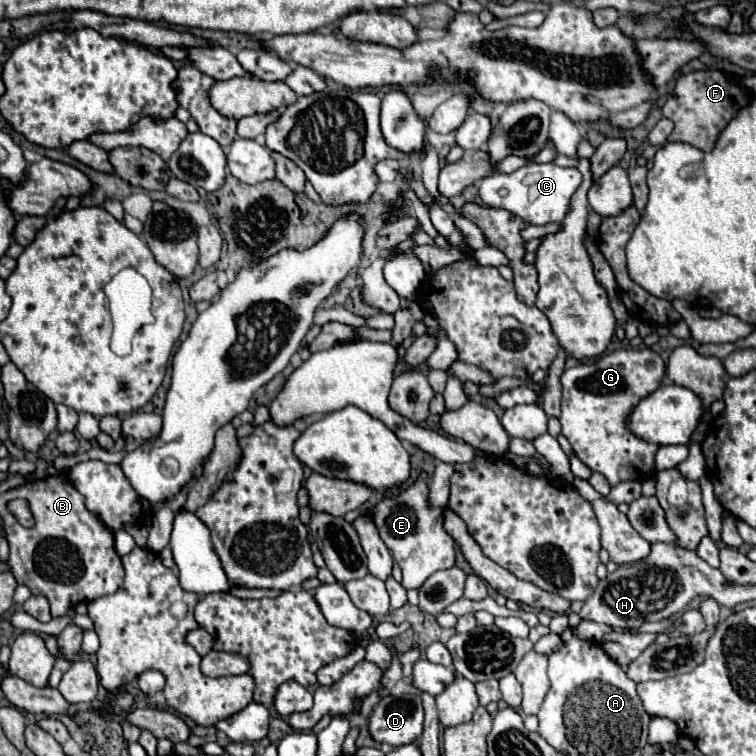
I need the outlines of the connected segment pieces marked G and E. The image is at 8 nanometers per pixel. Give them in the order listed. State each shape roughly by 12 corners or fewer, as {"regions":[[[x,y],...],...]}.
{"regions":[[[650,348],[564,370],[562,436],[610,486],[654,476],[626,428],[664,378]],[[426,474],[368,510],[402,586],[454,566]]]}

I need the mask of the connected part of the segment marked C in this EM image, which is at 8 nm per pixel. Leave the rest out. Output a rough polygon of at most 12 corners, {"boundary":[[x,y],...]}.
{"boundary":[[530,162],[486,176],[486,206],[528,224],[560,222],[582,174]]}

